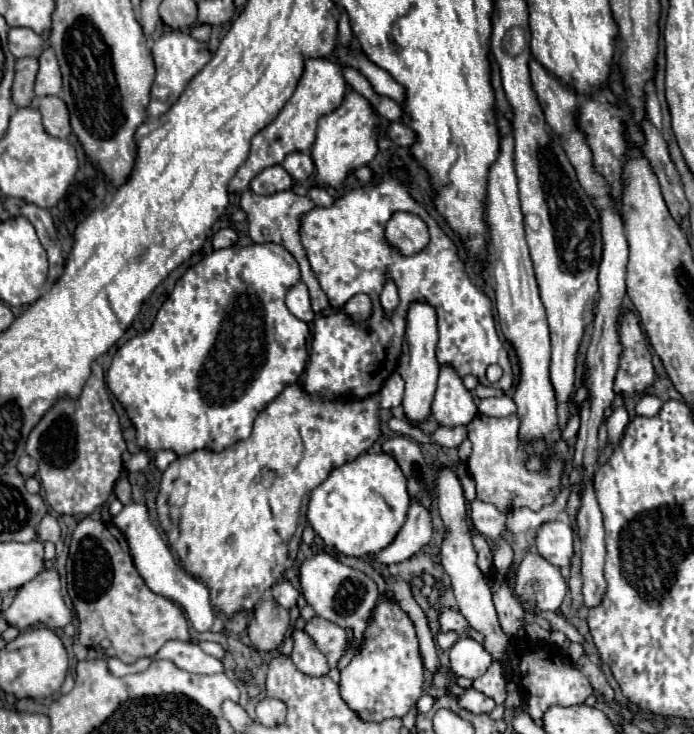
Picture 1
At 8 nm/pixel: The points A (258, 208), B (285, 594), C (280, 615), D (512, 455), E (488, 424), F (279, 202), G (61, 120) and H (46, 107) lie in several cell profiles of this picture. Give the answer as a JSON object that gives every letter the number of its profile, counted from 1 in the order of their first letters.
{"A":1,"B":2,"C":3,"D":4,"E":4,"F":1,"G":5,"H":5}

